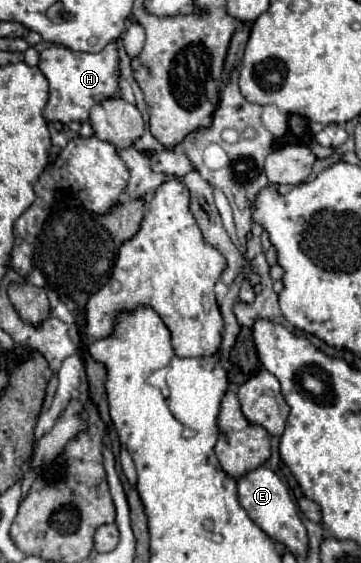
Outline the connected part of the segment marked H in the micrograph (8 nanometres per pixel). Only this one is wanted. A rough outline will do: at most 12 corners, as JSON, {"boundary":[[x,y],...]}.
{"boundary":[[116,42],[102,52],[50,46],[38,68],[50,84],[48,122],[88,122],[116,96]]}

